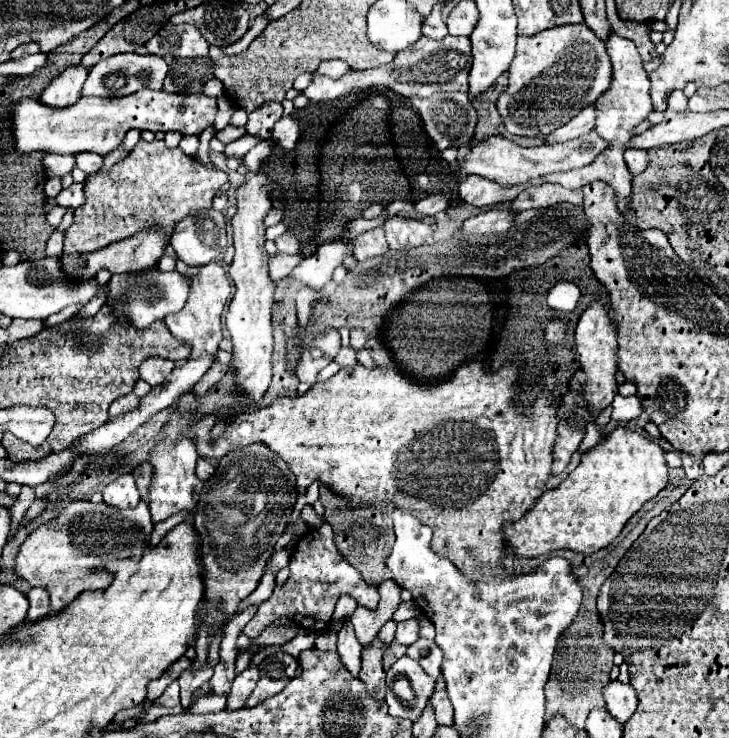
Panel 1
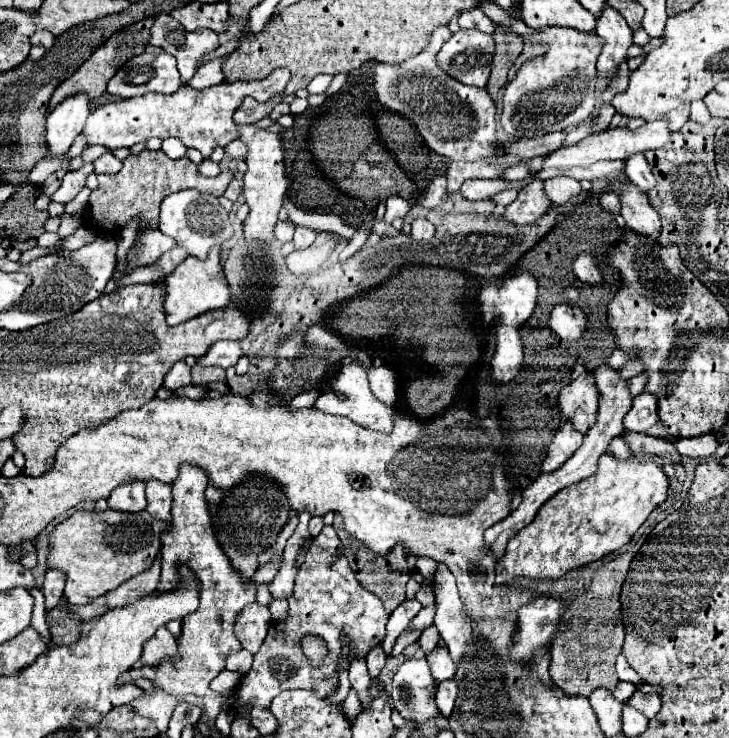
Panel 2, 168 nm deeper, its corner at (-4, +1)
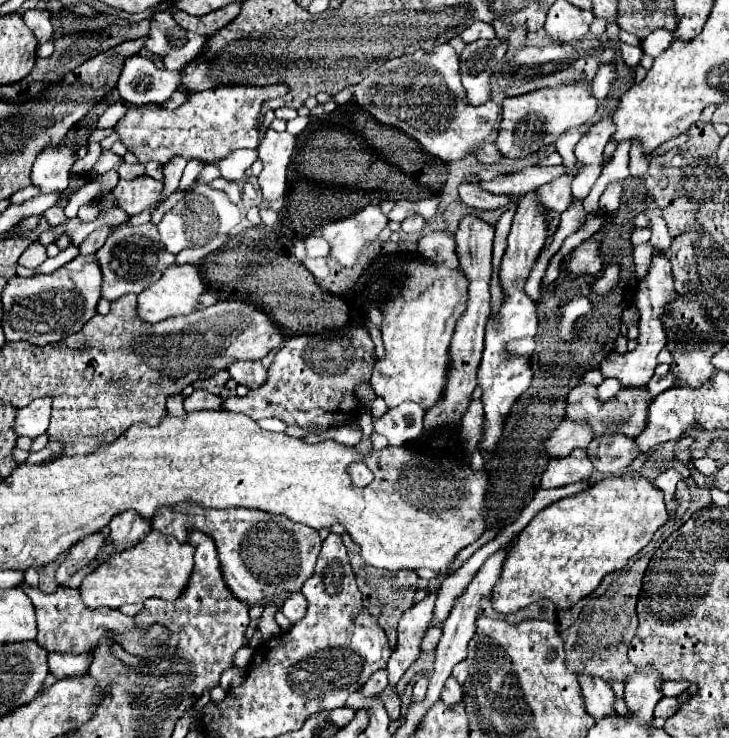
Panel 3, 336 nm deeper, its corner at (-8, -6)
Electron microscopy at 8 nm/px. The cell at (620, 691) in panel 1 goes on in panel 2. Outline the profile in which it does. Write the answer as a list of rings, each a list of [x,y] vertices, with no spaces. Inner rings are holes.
[[[637,691],[637,693],[627,701],[627,705],[643,711],[643,713],[651,719],[651,717],[655,717],[655,715],[659,713],[659,709],[661,709],[661,697],[659,697],[657,693]]]

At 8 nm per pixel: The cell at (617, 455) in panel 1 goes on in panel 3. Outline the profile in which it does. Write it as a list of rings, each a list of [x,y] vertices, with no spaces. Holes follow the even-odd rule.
[[[643,474],[607,476],[579,494],[553,502],[521,530],[519,542],[503,566],[501,582],[493,588],[493,608],[509,614],[539,598],[549,598],[559,608],[571,608],[589,596],[605,574],[621,570],[631,556],[645,548],[667,516],[663,492]]]

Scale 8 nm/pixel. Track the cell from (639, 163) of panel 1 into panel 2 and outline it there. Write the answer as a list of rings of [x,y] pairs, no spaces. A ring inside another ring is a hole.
[[[635,153],[627,159],[627,175],[635,187],[639,187],[641,193],[649,193],[655,187],[655,177],[649,169],[649,163],[643,153]]]

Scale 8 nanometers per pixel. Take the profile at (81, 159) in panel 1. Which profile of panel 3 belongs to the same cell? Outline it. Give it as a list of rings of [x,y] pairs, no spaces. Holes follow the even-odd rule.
[[[119,164],[117,166],[117,174],[119,174],[119,178],[125,178],[125,180],[131,180],[131,178],[137,178],[139,174],[145,174],[145,166],[143,164],[135,164],[135,166],[131,166],[131,164]]]

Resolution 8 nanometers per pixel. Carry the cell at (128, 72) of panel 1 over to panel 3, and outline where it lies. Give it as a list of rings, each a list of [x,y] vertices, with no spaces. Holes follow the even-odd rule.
[[[131,56],[119,76],[119,96],[129,104],[163,104],[181,86],[181,72],[159,68],[151,58]]]

